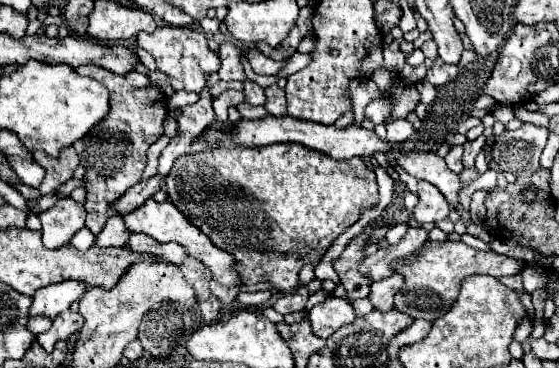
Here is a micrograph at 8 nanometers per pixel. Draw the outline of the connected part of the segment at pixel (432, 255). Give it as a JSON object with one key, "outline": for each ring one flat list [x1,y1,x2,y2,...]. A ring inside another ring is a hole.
{"outline":[[426,241,422,245,422,251,394,261,392,263,396,273,402,273,406,279,406,285,402,289,402,293,396,295,396,309,414,317,414,319,426,319,426,321,436,321,442,313,446,313,448,309,452,309,458,293,460,293,460,285,464,281,464,277,468,275,492,275,492,277,508,277,508,275,518,275,524,269,524,261,522,259,512,259,506,255,498,255,494,251,478,251,472,249,468,245,464,245,462,241]]}

